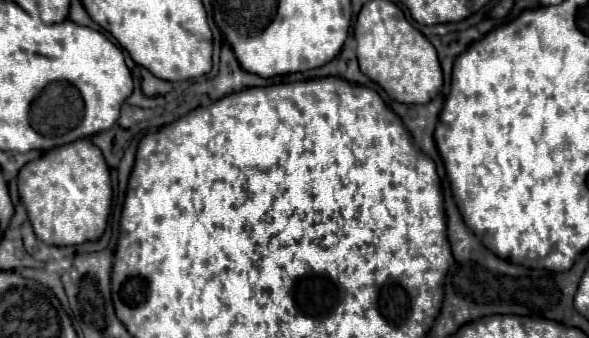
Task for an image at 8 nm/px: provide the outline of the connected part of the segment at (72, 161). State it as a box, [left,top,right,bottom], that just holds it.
[18,139,112,245]

